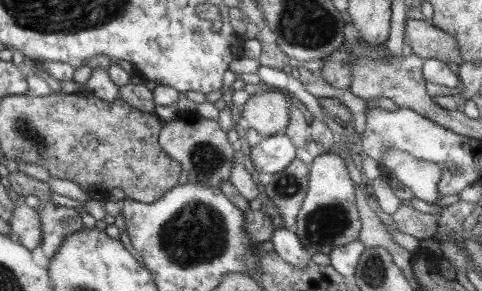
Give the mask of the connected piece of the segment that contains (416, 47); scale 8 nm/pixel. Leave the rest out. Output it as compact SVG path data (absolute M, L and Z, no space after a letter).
M407 18L404 34L407 52L424 60L453 61L458 65L462 63L456 37L436 28L425 19Z

